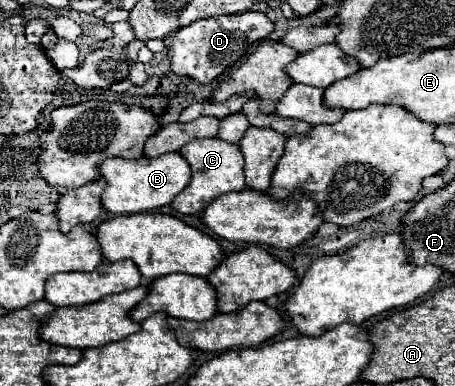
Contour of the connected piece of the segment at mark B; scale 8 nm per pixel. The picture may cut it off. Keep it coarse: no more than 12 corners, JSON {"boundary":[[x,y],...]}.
{"boundary":[[179,152],[109,158],[103,208],[137,214],[171,204],[189,184]]}

